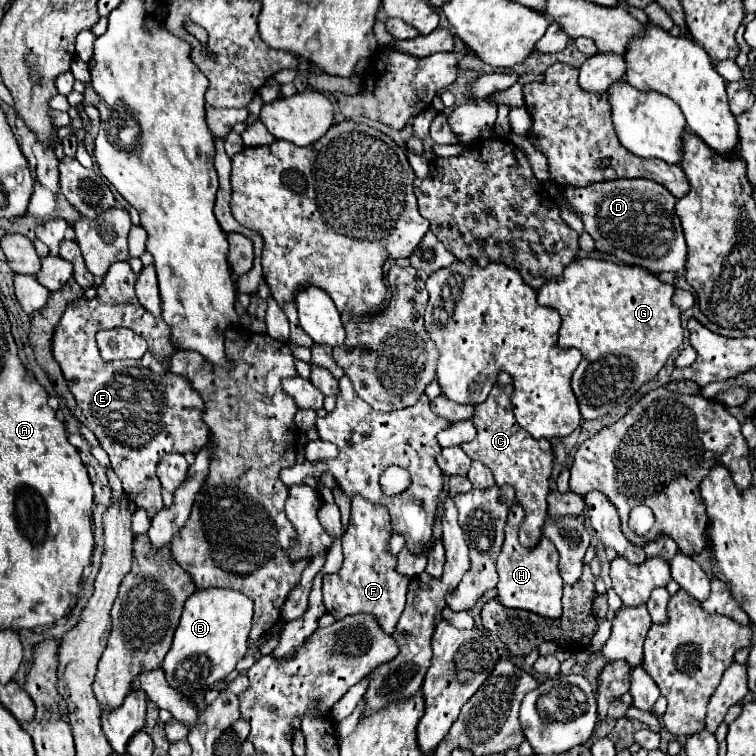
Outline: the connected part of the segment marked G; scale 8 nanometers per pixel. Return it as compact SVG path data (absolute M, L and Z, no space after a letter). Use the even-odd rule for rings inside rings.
M576 259L560 277L550 279L538 291L538 303L552 307L560 313L562 325L558 331L560 347L576 347L582 353L582 361L572 375L572 389L580 405L582 419L606 417L612 407L630 401L644 383L654 379L666 365L668 357L682 345L684 329L680 323L680 311L672 305L674 285L660 281L654 273L606 259Z

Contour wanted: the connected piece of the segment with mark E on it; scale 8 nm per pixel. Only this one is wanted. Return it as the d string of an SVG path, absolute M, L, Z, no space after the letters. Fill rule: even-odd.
M126 261L112 263L102 285L98 287L96 297L80 299L64 311L54 331L52 353L62 367L70 391L76 397L76 417L96 435L102 449L108 453L112 461L112 469L122 481L126 495L136 503L138 509L144 509L148 517L154 517L164 507L160 495L160 481L156 477L156 465L160 457L164 453L180 453L180 455L198 453L210 441L210 431L202 419L204 399L192 389L190 381L184 375L176 375L170 371L168 363L174 353L174 347L168 341L168 327L164 319L150 315L138 303L138 297L134 293L134 283L136 283L136 275ZM114 327L128 327L134 333L138 333L142 339L146 339L148 351L144 353L144 357L136 361L110 361L110 363L102 361L94 335L100 329L114 329Z

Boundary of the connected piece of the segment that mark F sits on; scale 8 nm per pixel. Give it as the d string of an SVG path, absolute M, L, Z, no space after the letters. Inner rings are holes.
M356 495L352 499L352 515L350 525L342 535L344 547L344 563L338 573L324 575L324 605L326 611L336 619L344 619L354 613L370 613L378 619L380 629L386 635L392 635L396 623L404 611L408 579L396 573L396 557L388 551L390 539L390 515L384 507L368 503L364 497Z

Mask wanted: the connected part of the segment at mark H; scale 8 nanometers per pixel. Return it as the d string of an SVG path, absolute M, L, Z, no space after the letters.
M514 503L508 521L506 521L506 539L502 545L502 551L496 561L496 569L500 575L498 581L498 601L504 607L512 609L526 609L538 615L544 615L548 619L558 619L562 615L562 579L558 573L558 559L560 555L556 553L556 547L550 539L540 539L534 549L526 549L518 541L518 529L520 523L524 521L524 509Z

